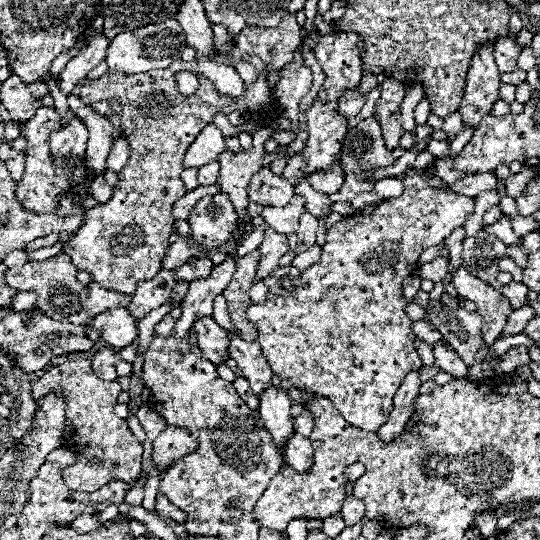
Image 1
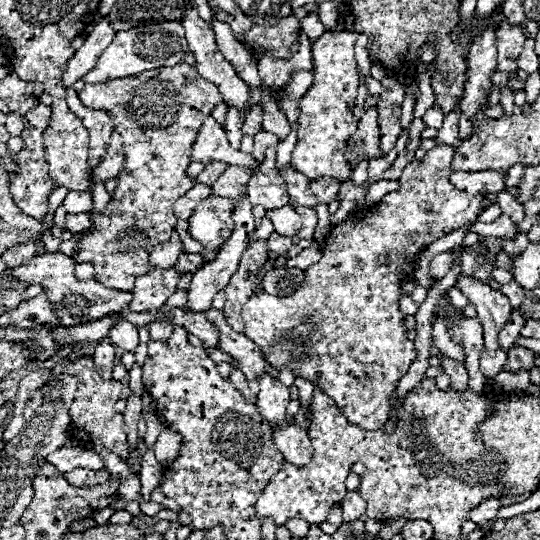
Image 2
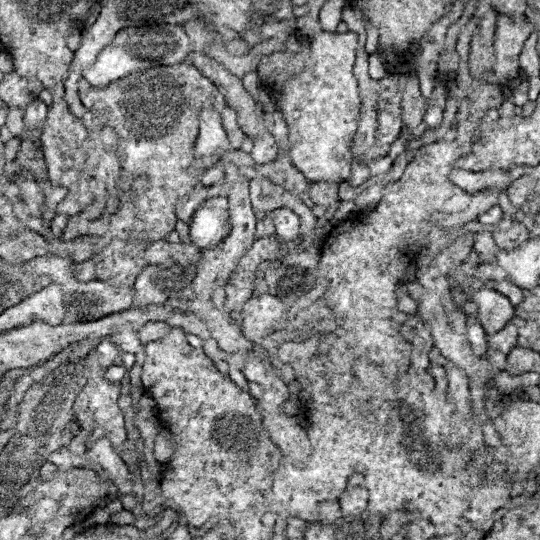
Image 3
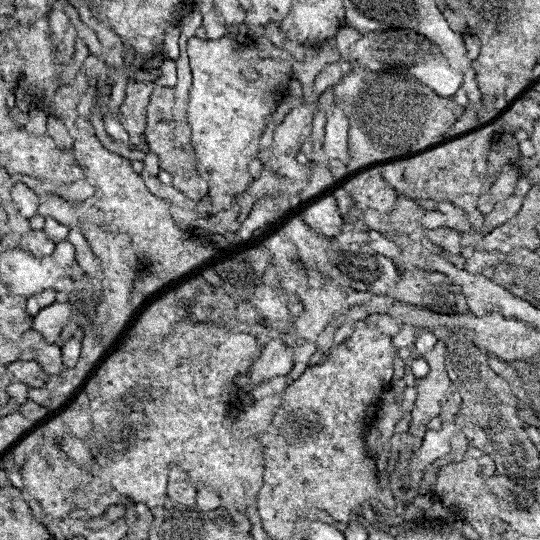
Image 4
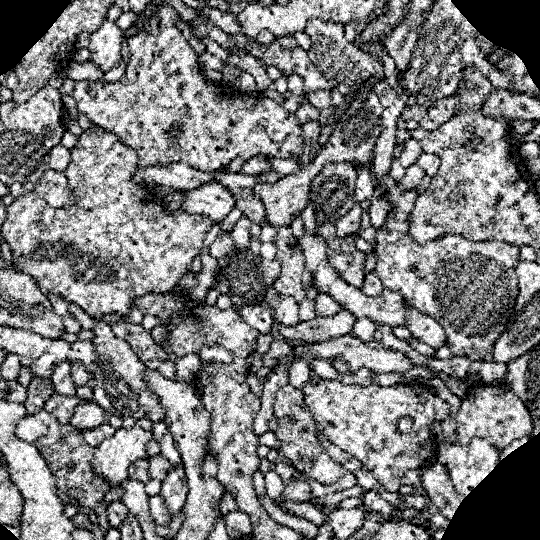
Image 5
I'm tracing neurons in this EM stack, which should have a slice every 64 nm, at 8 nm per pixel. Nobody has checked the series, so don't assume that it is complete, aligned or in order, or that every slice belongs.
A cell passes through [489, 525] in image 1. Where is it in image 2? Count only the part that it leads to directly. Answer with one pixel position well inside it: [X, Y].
[487, 511]

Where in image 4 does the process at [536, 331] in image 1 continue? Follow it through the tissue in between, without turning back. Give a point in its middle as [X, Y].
[31, 341]

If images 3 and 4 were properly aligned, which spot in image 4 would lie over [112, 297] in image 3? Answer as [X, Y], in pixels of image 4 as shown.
[422, 289]

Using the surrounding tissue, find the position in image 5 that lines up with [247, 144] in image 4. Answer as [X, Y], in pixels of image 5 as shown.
[352, 384]

